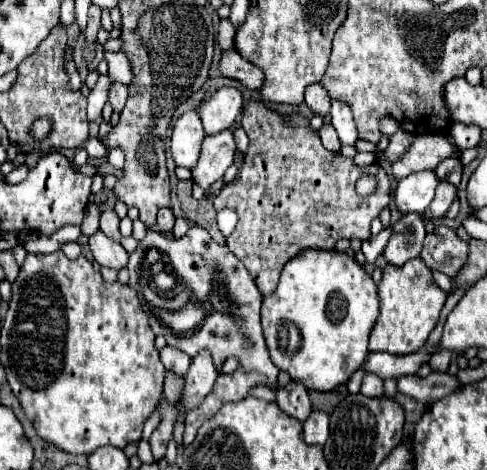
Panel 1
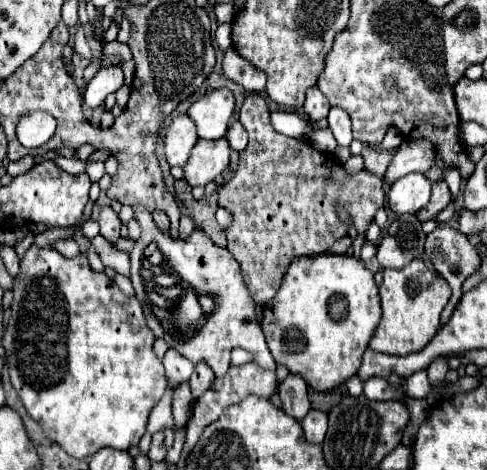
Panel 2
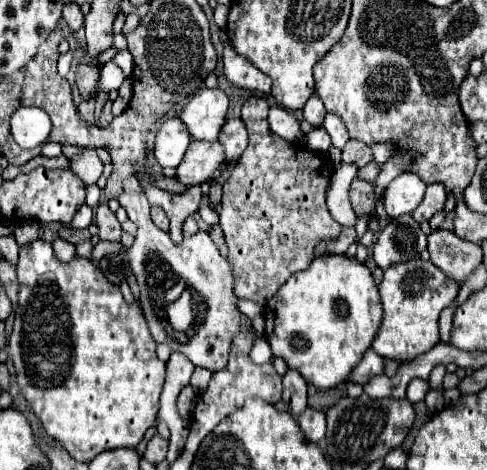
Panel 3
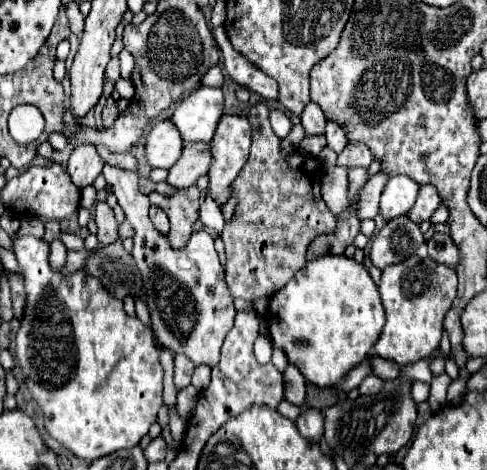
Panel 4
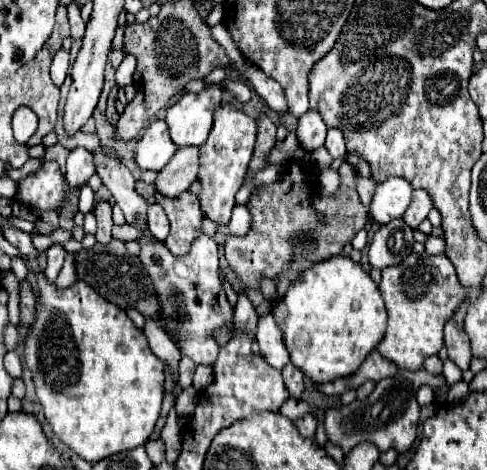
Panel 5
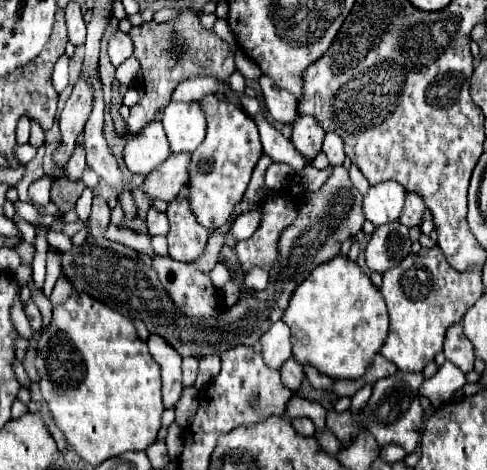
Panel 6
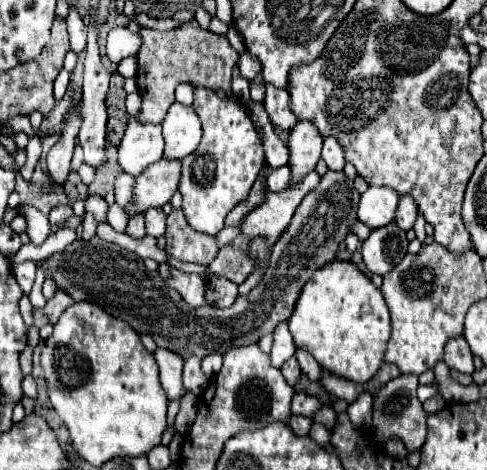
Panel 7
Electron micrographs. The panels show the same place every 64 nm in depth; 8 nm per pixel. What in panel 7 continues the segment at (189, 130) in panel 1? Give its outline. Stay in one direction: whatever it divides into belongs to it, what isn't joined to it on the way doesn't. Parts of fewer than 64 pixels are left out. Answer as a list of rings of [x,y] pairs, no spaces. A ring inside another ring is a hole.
[[[136,118],[128,120],[128,128],[118,144],[118,164],[126,174],[138,176],[152,162],[162,160],[164,138],[158,124],[140,124]]]

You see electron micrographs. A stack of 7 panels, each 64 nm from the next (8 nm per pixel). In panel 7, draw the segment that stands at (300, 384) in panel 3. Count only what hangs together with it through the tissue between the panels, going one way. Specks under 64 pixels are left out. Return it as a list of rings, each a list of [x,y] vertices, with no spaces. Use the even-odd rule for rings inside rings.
[[[290,358],[288,362],[284,362],[280,370],[282,370],[282,374],[284,374],[286,382],[294,386],[294,384],[296,384],[296,380],[298,380],[298,376],[300,376],[300,366],[296,364],[296,358]]]

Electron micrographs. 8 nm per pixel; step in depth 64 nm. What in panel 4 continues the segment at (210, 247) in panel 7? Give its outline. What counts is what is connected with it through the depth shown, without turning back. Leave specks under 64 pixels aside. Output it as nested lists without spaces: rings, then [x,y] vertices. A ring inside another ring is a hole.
[[[196,185],[179,190],[172,196],[152,192],[150,202],[160,206],[166,216],[170,218],[170,244],[172,248],[184,248],[188,244],[194,222],[199,219],[200,212],[200,190]]]

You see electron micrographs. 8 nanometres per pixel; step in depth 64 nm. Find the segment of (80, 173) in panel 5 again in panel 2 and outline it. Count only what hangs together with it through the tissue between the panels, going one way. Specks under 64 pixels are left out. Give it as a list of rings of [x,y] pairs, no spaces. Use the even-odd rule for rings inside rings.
[[[98,160],[96,162],[86,162],[86,174],[92,182],[98,182],[104,174],[104,162],[98,162]]]

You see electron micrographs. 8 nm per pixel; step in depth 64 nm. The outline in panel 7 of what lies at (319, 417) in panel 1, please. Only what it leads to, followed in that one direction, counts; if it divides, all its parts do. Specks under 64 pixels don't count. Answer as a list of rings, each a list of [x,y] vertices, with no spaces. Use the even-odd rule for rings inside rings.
[[[292,416],[288,420],[288,426],[292,428],[292,432],[296,432],[296,436],[308,436],[310,432],[310,426],[312,426],[312,420],[308,416]]]

